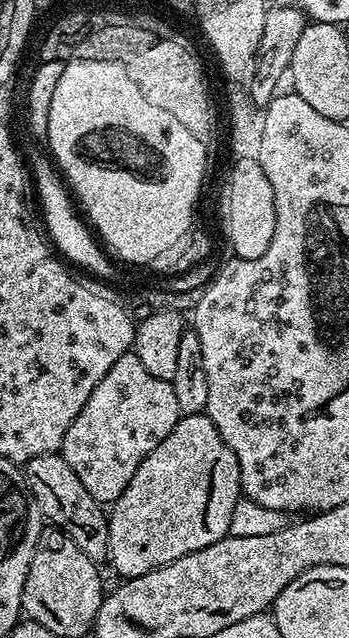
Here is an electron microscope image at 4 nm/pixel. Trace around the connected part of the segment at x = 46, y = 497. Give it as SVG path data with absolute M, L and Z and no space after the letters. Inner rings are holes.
M58 452L40 454L32 458L24 465L24 475L26 487L30 490L33 500L38 503L38 509L42 511L43 517L53 527L59 528L61 532L66 532L88 554L88 558L95 562L102 562L107 559L110 551L108 542L108 526L110 521L103 505L97 504L84 490L84 482L76 478L76 470L68 466L68 462Z

